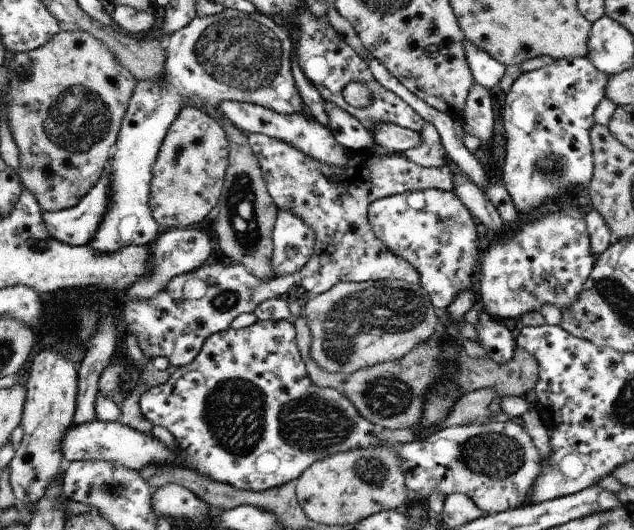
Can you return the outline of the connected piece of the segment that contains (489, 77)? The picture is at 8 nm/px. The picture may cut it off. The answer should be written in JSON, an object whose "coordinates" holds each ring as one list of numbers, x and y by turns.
{"coordinates":[[463,39,463,45,465,45,465,57,467,57,474,81,483,85,485,89,496,93,497,83,505,75,507,67,495,61,486,51,477,47,475,43,471,43,469,39]]}

